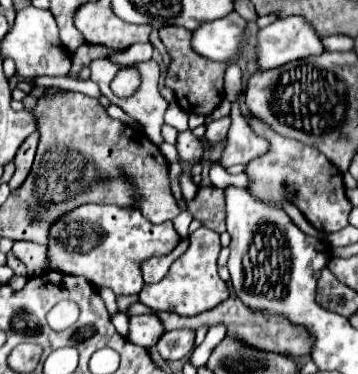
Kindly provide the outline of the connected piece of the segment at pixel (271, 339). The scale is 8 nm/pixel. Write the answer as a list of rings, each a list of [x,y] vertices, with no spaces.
[[[237,297],[227,299],[221,305],[217,305],[215,309],[205,311],[205,313],[195,315],[195,317],[183,317],[183,315],[175,315],[175,313],[161,313],[161,317],[163,317],[163,325],[167,325],[167,331],[183,329],[183,327],[199,329],[201,325],[225,323],[227,333],[235,333],[235,335],[243,337],[243,341],[247,341],[249,345],[255,345],[257,349],[287,353],[287,355],[293,355],[293,357],[307,355],[311,351],[311,341],[307,341],[307,333],[299,333],[299,329],[291,329],[291,325],[285,325],[285,321],[281,317],[271,317],[273,321],[265,321],[265,317],[255,317],[255,313],[251,313],[249,309],[243,309],[243,303]]]

